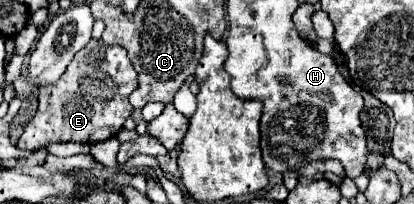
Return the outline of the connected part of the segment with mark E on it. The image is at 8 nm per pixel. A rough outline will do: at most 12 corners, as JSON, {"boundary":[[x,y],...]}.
{"boundary":[[90,40],[38,92],[18,150],[96,144],[130,118],[138,74]]}

